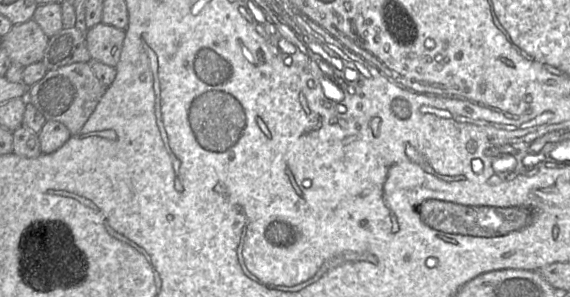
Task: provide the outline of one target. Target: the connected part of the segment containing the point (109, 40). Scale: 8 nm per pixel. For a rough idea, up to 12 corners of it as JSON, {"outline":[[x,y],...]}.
{"outline":[[102,22],[88,29],[91,60],[117,66],[125,30]]}

